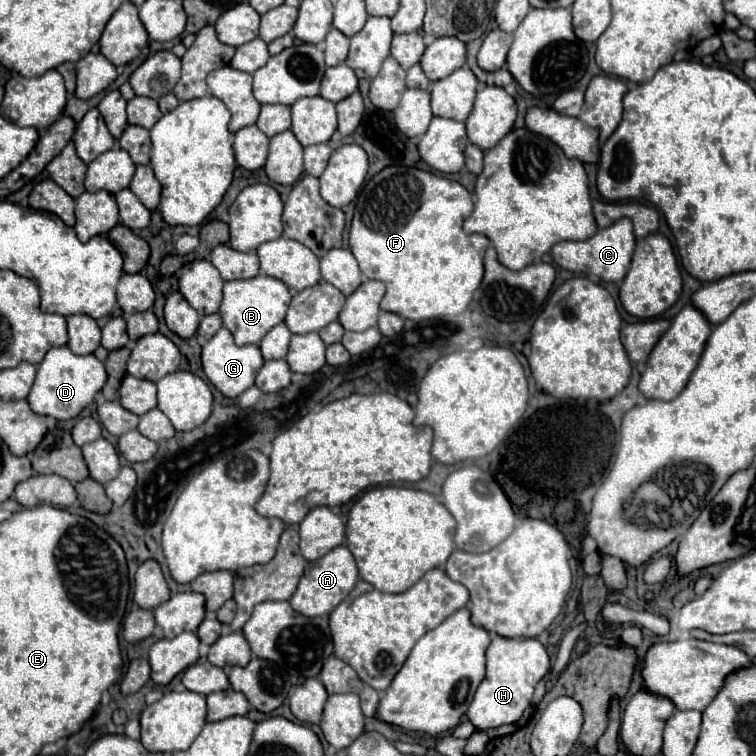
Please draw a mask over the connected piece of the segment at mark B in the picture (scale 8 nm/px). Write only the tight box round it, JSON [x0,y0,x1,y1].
[219,275,291,347]

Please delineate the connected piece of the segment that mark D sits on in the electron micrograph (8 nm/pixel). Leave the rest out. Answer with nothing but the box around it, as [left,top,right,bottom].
[27,347,105,421]

